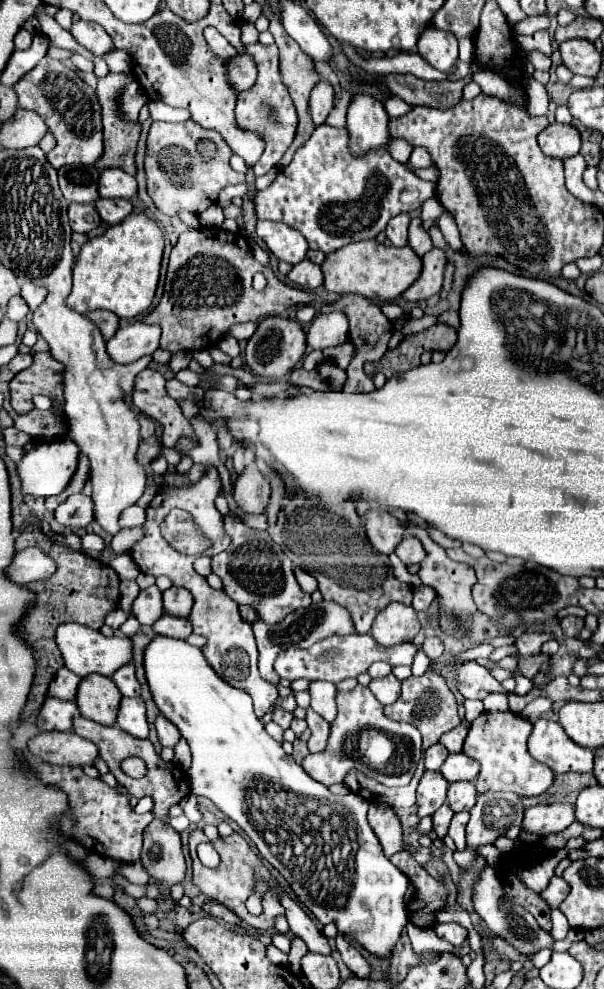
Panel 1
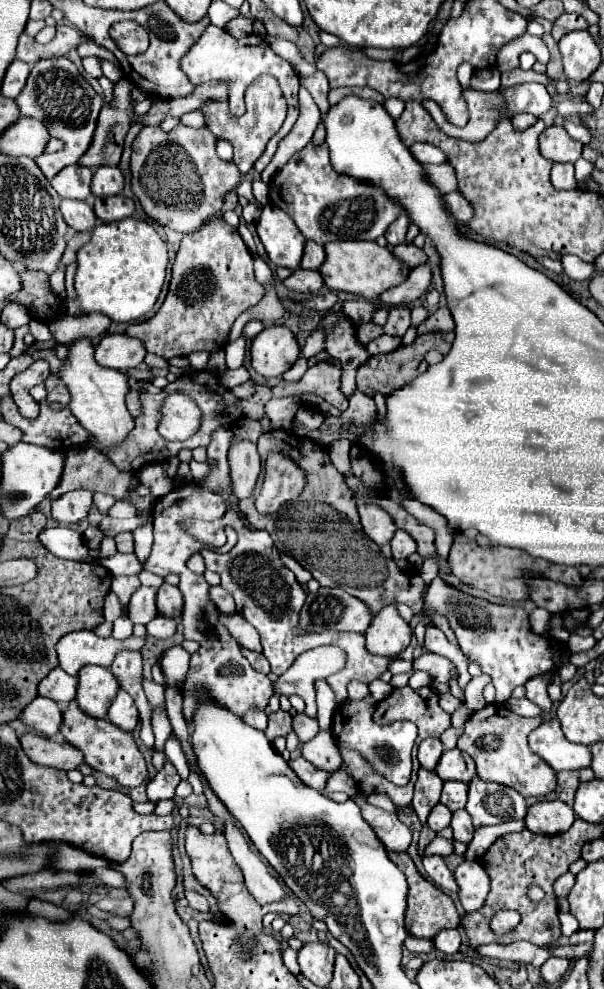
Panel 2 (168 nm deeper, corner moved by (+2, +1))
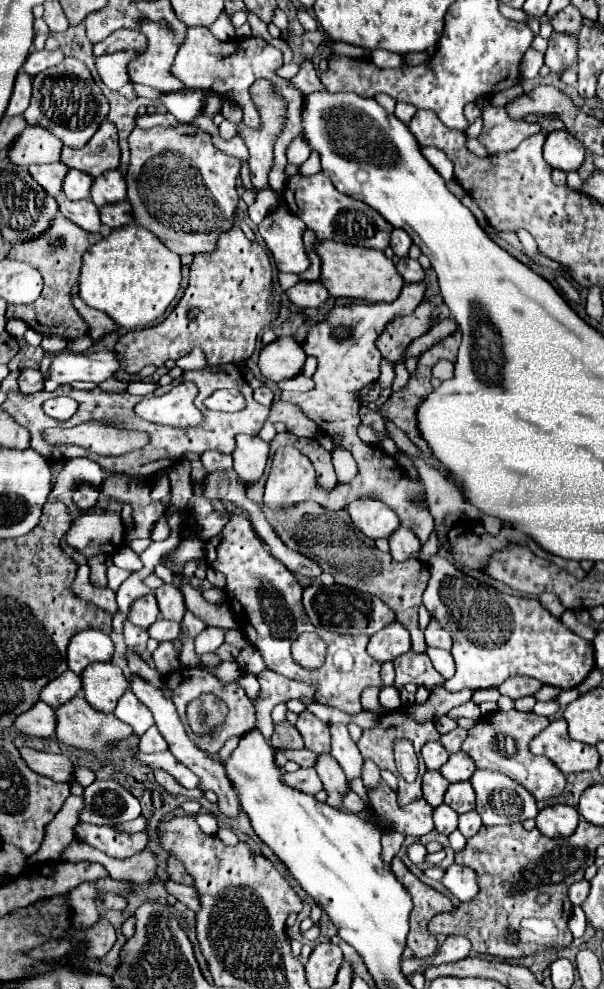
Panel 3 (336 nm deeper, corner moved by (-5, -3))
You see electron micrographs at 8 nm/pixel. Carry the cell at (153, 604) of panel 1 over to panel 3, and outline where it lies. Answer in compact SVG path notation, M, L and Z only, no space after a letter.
M154 592L138 598L134 604L132 604L132 610L130 610L130 622L134 622L136 626L140 628L150 628L150 624L154 624L158 620L158 604L156 604L156 596Z

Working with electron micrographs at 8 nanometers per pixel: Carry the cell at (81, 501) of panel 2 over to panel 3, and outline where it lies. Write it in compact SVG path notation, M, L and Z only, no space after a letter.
M84 482L84 484L80 484L80 486L72 492L72 502L76 504L76 508L78 508L80 512L88 512L90 508L96 506L98 494L100 494L100 492L98 492L92 484Z

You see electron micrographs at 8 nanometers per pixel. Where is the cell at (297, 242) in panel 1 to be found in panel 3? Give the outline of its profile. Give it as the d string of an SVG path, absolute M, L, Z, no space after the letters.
M278 206L260 222L258 232L272 252L280 272L302 274L310 266L308 252L302 242L304 230L304 222L286 206Z

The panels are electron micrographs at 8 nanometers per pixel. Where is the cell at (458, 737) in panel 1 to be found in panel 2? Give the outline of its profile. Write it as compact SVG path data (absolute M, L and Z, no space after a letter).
M447 728L447 730L439 736L439 740L443 742L445 748L453 748L453 746L457 744L459 736L461 736L461 728Z

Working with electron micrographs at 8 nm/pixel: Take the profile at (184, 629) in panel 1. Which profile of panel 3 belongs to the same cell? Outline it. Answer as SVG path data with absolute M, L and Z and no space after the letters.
M158 618L156 624L152 624L152 628L148 628L148 634L150 634L150 638L154 638L154 640L158 640L158 642L168 642L168 640L178 638L178 634L180 634L180 624L172 622L172 620Z

